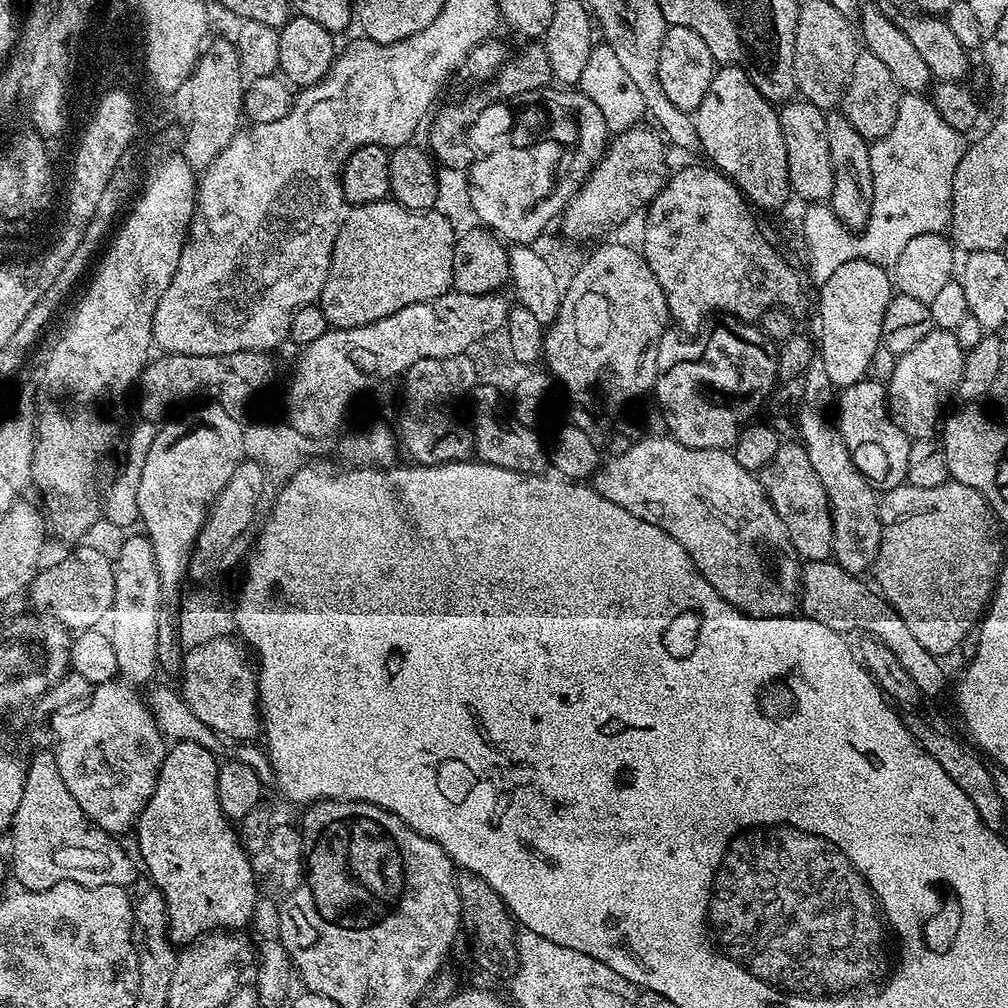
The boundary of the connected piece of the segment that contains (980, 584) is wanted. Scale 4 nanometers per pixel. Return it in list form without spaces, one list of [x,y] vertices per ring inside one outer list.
[[[953,480],[943,483],[942,486],[930,487],[914,486],[905,482],[898,487],[887,489],[881,495],[878,514],[879,520],[883,524],[881,546],[872,567],[872,575],[874,574],[874,578],[878,582],[877,589],[889,604],[895,606],[902,622],[906,623],[914,638],[925,647],[927,652],[934,657],[945,658],[944,656],[952,653],[965,637],[971,635],[970,622],[974,620],[974,616],[982,616],[987,609],[984,598],[987,595],[992,595],[995,591],[995,583],[1004,564],[1003,558],[1000,557],[1000,548],[998,548],[998,536],[996,536],[996,530],[994,530],[994,524],[992,524],[992,518],[990,518],[988,500],[978,490],[973,490],[970,486],[965,486]]]

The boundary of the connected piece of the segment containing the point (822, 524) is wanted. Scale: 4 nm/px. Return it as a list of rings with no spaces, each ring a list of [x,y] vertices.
[[[781,443],[778,454],[760,469],[758,479],[778,518],[782,518],[797,556],[805,561],[829,559],[832,556],[832,506],[803,445]]]

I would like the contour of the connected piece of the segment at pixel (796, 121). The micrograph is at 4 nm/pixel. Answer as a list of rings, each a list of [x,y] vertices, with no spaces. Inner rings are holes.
[[[796,98],[785,103],[778,115],[782,138],[786,142],[786,166],[792,192],[800,195],[804,202],[828,202],[834,190],[834,169],[826,138],[825,109],[814,106],[809,100]]]

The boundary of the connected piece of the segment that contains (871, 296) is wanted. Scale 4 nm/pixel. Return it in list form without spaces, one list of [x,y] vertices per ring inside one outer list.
[[[851,260],[838,266],[826,282],[819,285],[820,291],[820,340],[818,336],[818,358],[826,366],[827,377],[836,390],[854,386],[854,382],[868,376],[870,358],[874,358],[874,350],[882,346],[882,322],[886,310],[894,295],[894,280],[889,269],[883,264],[875,264],[869,260]]]

